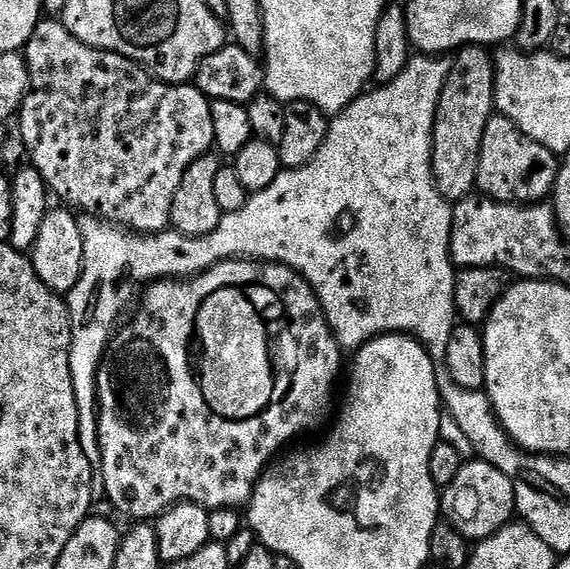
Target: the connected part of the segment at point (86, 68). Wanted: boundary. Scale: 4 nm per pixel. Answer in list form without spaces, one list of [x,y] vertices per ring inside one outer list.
[[[54,17],[39,21],[24,54],[30,91],[24,97],[16,124],[22,130],[29,162],[44,177],[51,192],[79,212],[132,231],[167,230],[172,197],[176,197],[188,165],[214,147],[211,100],[190,83],[162,83],[128,57],[84,45]]]

